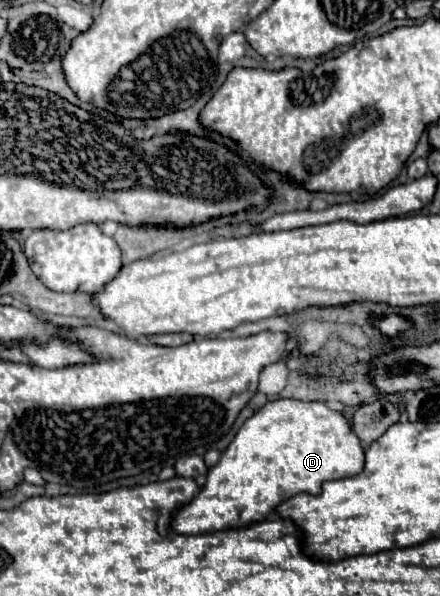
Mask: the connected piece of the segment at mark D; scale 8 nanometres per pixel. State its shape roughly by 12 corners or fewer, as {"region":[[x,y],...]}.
{"region":[[320,401],[244,421],[174,533],[246,527],[364,449]]}

